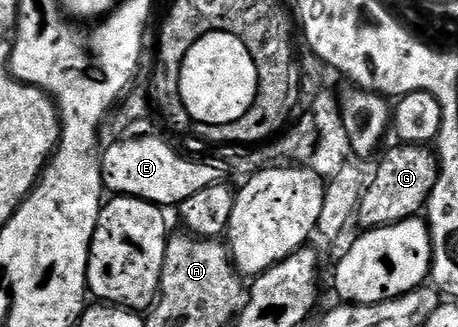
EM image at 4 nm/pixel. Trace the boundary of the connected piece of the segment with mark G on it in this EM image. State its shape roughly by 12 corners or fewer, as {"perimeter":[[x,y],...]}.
{"perimeter":[[401,143],[360,200],[365,229],[425,211],[440,173],[431,147]]}

